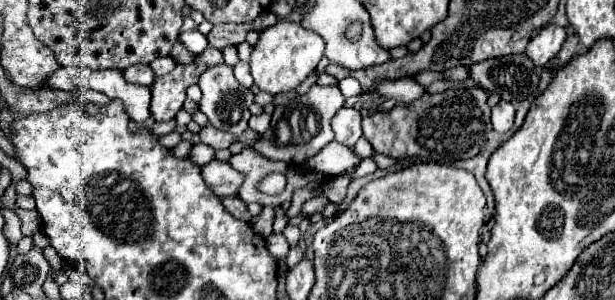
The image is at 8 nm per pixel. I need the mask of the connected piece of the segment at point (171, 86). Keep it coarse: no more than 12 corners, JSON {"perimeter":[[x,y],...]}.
{"perimeter":[[208,47],[192,65],[176,65],[150,87],[154,121],[172,121],[182,109],[186,87],[222,61]]}

